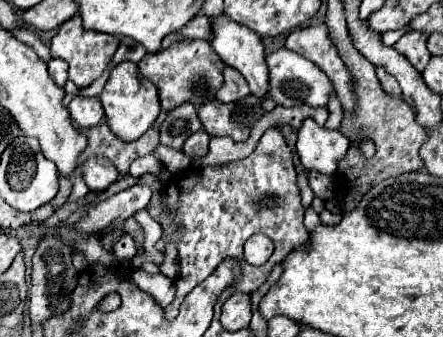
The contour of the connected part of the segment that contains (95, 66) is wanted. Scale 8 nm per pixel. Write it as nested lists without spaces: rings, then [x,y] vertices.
[[[73,16],[65,24],[61,24],[57,34],[53,36],[51,56],[65,60],[69,64],[69,80],[73,80],[79,88],[87,88],[91,82],[95,82],[103,74],[103,70],[111,62],[117,46],[119,46],[117,36],[93,32],[93,30],[83,30],[81,28],[81,16]]]

